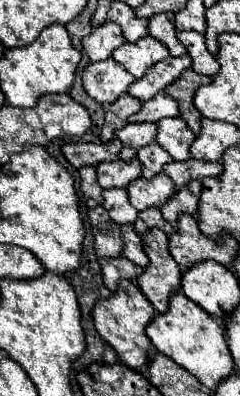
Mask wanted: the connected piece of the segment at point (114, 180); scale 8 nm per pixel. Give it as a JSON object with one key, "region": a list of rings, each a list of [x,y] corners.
{"region":[[[133,159],[131,163],[125,161],[107,161],[97,165],[97,179],[103,189],[125,189],[129,181],[141,177],[141,163]]]}

